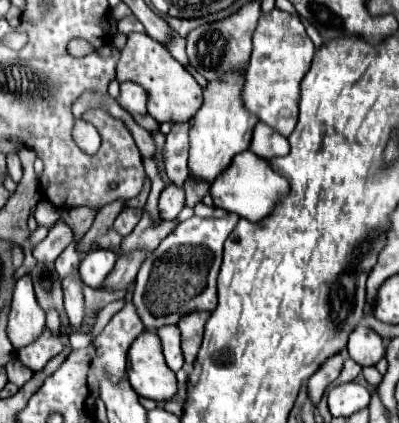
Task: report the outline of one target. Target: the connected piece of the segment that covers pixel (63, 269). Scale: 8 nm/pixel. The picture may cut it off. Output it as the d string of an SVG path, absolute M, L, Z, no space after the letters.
M74 237L72 243L55 260L55 271L61 279L66 275L79 277L80 259L76 252L76 243L78 243L78 239Z

